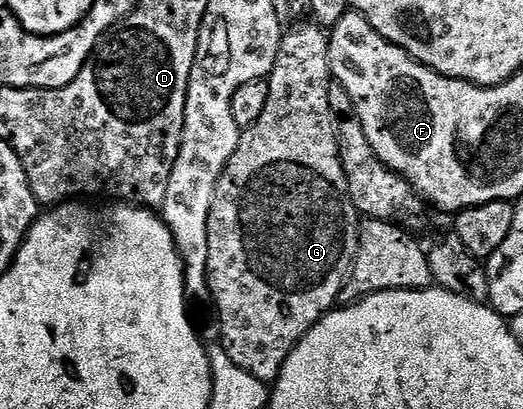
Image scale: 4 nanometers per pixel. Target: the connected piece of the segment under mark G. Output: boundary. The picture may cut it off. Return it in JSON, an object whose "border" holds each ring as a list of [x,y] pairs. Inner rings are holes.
{"border":[[[316,24],[309,26],[294,25],[293,31],[286,33],[279,44],[277,59],[273,71],[269,73],[267,104],[263,108],[259,120],[255,124],[244,127],[241,139],[223,172],[217,181],[217,187],[211,200],[211,212],[207,220],[207,276],[209,277],[209,294],[217,305],[217,318],[221,321],[221,338],[219,345],[243,368],[243,372],[251,372],[260,382],[272,384],[276,382],[287,356],[303,340],[305,333],[318,322],[324,314],[338,305],[337,297],[341,289],[346,289],[351,277],[353,261],[357,255],[357,231],[359,215],[351,204],[349,185],[341,167],[341,150],[337,147],[337,128],[329,103],[329,34]]]}

